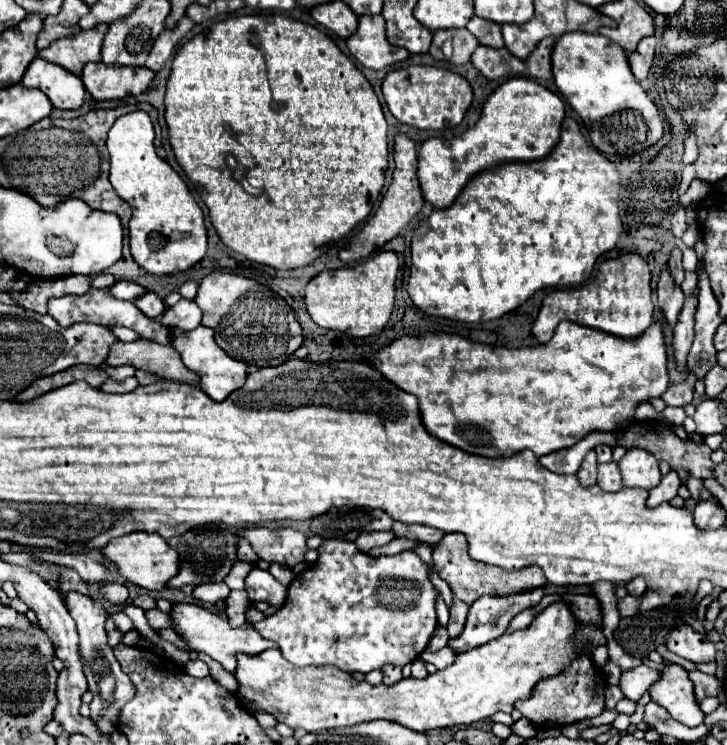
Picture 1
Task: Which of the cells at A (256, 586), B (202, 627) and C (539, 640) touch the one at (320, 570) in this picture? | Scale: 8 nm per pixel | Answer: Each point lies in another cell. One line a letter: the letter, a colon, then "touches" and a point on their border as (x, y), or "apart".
A: touches (285, 598)
B: touches (265, 637)
C: touches (311, 665)

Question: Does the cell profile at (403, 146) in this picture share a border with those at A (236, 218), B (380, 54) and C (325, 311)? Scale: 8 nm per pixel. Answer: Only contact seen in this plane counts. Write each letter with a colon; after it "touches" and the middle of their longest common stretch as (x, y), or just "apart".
A: touches (373, 208)
B: apart
C: touches (367, 257)

